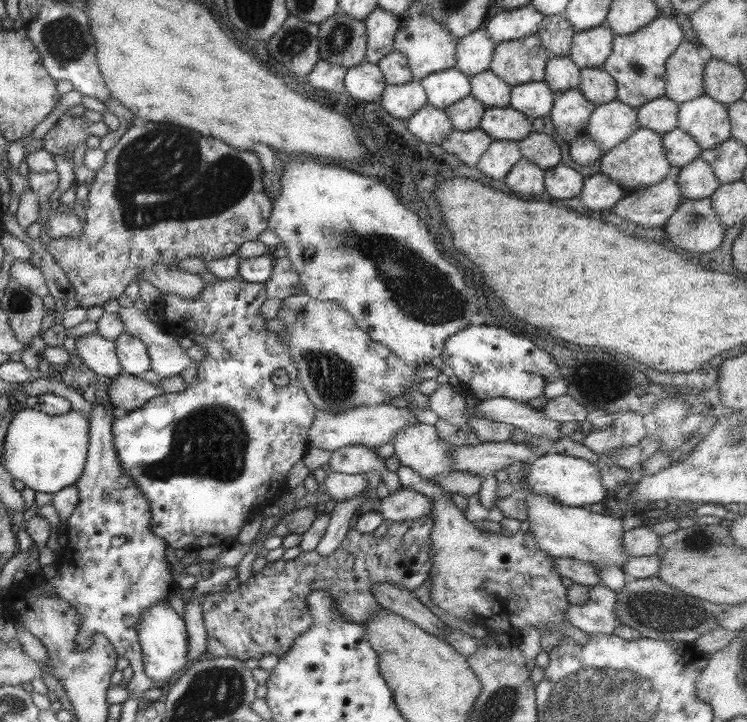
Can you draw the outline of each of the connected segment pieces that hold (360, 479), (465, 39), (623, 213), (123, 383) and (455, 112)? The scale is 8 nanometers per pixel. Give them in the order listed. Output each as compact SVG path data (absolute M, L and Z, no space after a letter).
M327 472L322 484L327 496L335 501L344 501L362 495L366 487L364 473L339 474L338 472Z
M477 29L457 39L454 57L455 68L465 76L479 74L489 68L496 44L484 29Z
M670 167L666 177L645 189L634 190L621 198L613 208L613 213L641 226L661 226L683 202L675 184L677 167Z
M125 372L117 373L108 384L107 396L113 408L133 411L144 406L150 398L163 394L157 385Z
M470 94L450 104L443 112L447 115L454 131L468 132L479 128L484 106Z

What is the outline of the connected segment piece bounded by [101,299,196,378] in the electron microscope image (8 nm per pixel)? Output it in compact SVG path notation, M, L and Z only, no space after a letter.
M116 299L106 300L101 306L103 313L112 312L121 319L125 333L138 338L146 346L150 369L160 378L175 376L191 363L196 363L187 357L175 337L165 334L159 323L149 321L143 311L121 307Z

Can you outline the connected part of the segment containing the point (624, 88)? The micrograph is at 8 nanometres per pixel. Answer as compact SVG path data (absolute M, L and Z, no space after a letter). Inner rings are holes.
M667 14L656 16L631 34L614 35L610 55L601 68L616 82L616 99L636 110L645 102L663 97L665 61L683 38L679 24Z

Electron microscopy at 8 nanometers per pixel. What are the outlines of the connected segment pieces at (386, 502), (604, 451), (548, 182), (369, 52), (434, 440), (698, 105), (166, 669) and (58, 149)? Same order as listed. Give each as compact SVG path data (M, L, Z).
M399 487L392 493L381 495L378 513L390 521L430 518L430 500L414 490Z
M625 414L613 420L605 430L590 431L581 443L591 452L609 458L618 448L638 445L645 435L642 416Z
M562 164L544 171L544 191L553 199L578 197L583 188L581 175Z
M375 7L363 24L366 28L366 53L364 62L376 64L386 54L393 51L394 34L397 30L398 19Z
M412 424L398 430L391 441L400 466L415 469L423 480L452 470L448 454L453 446L439 439L433 425Z
M703 94L678 105L677 128L685 132L700 151L730 139L726 105Z
M157 602L157 604L149 606L149 610L145 610L139 616L135 631L137 631L138 644L142 655L143 672L154 686L171 683L189 666L185 659L185 656L187 656L185 624L168 602Z
M61 116L43 140L43 149L53 155L73 154L78 143L87 136L104 137L109 130L101 122L87 122L84 117Z

